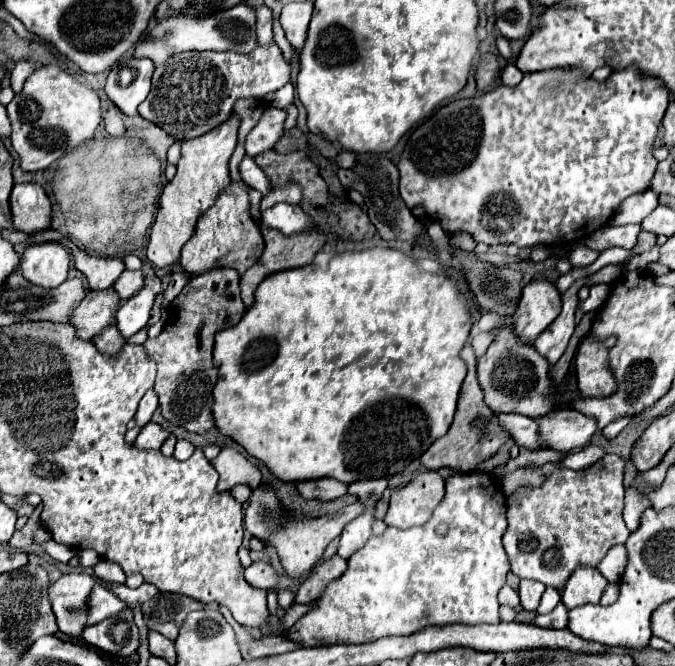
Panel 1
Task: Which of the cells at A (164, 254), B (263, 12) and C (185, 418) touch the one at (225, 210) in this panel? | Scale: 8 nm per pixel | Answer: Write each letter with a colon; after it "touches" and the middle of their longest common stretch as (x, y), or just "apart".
A: touches (199, 217)
B: apart
C: touches (218, 268)

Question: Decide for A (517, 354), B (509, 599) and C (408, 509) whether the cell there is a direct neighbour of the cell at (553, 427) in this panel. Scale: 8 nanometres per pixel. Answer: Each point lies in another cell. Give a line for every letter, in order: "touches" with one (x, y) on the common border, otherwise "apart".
A: touches (547, 413)
B: apart
C: apart

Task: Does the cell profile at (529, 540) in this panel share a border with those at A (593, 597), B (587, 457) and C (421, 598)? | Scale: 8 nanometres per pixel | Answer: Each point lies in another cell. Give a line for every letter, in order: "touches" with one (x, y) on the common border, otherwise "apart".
A: touches (573, 572)
B: touches (581, 468)
C: touches (504, 533)

